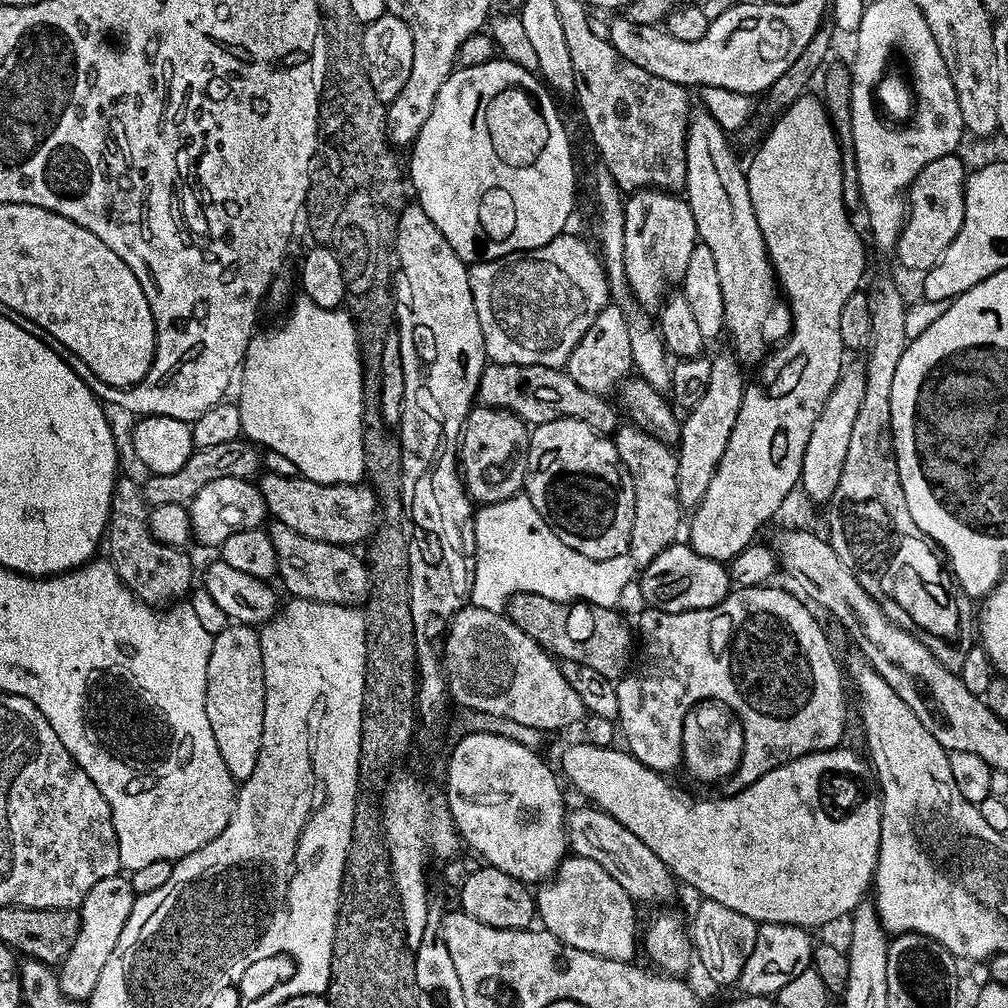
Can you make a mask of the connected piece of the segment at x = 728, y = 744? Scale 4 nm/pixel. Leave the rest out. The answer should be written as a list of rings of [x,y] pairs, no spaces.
[[[718,702],[697,704],[683,720],[683,752],[684,770],[694,779],[706,784],[731,779],[744,756],[743,730],[735,713]]]

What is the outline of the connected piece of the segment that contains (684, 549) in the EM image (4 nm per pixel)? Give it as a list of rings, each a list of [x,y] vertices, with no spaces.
[[[687,542],[671,544],[654,562],[650,562],[638,576],[640,596],[649,608],[663,612],[685,612],[686,610],[706,610],[723,602],[733,591],[734,581],[729,569],[719,560],[702,558]]]

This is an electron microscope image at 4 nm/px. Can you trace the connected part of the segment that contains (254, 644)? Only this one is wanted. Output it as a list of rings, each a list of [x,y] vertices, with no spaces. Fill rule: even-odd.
[[[232,622],[212,638],[210,662],[206,666],[206,718],[210,718],[214,742],[218,742],[218,750],[222,750],[222,762],[226,762],[233,780],[248,780],[250,774],[254,774],[254,766],[258,762],[264,721],[264,663],[260,633],[253,625]]]

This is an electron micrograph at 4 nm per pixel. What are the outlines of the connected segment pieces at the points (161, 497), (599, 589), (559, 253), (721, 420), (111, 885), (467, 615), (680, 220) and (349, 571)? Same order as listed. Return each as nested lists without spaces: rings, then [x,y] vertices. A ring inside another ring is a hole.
[[[244,438],[234,442],[222,442],[218,446],[196,448],[190,454],[190,458],[186,458],[186,466],[174,470],[174,474],[149,475],[147,477],[149,480],[143,481],[142,484],[144,499],[149,505],[183,504],[187,506],[192,503],[192,499],[196,497],[198,490],[205,488],[209,482],[214,482],[218,478],[242,478],[247,480],[255,477],[261,471],[261,468],[261,453]]]
[[[517,494],[506,498],[497,504],[483,505],[475,513],[476,518],[476,573],[474,574],[474,589],[482,590],[482,588],[501,588],[504,594],[513,592],[533,592],[534,594],[542,594],[546,598],[554,598],[565,602],[583,602],[591,604],[597,608],[616,608],[619,605],[620,595],[628,588],[628,583],[633,583],[634,577],[637,575],[638,569],[636,564],[627,556],[627,554],[618,558],[606,558],[605,560],[595,560],[594,558],[586,558],[586,554],[578,554],[578,550],[570,550],[570,546],[566,546],[566,542],[562,542],[562,538],[558,538],[558,534],[554,534],[554,530],[542,518],[542,514],[538,514],[538,510],[534,510],[534,502],[530,502],[530,498],[526,494]]]
[[[561,232],[546,246],[498,260],[479,260],[469,267],[470,294],[482,326],[484,355],[491,363],[564,368],[582,334],[610,302],[599,255],[593,245],[570,233]]]
[[[727,351],[711,357],[710,386],[706,386],[706,394],[702,394],[701,401],[682,420],[678,441],[678,498],[684,506],[702,502],[710,486],[710,478],[714,478],[714,470],[718,462],[722,462],[722,454],[726,454],[726,442],[730,442],[730,430],[734,430],[738,410],[742,406],[746,387],[746,379],[740,373],[742,364],[736,359],[735,351]]]
[[[124,874],[102,878],[102,882],[95,884],[90,894],[86,894],[83,904],[78,909],[80,929],[77,932],[76,941],[58,965],[60,989],[71,1000],[87,1001],[92,995],[94,986],[98,986],[98,978],[102,978],[102,970],[114,946],[118,946],[122,926],[126,926],[126,918],[130,918],[136,897],[131,879]]]
[[[465,606],[452,618],[442,640],[442,671],[448,681],[448,693],[469,713],[482,712],[485,716],[506,718],[522,726],[538,729],[542,734],[559,728],[572,728],[585,719],[586,709],[574,686],[566,682],[560,664],[530,634],[518,630],[503,611],[491,612],[488,608]]]
[[[668,190],[631,193],[624,200],[626,226],[626,278],[641,309],[657,311],[669,295],[671,284],[683,285],[686,265],[694,254],[698,233],[694,214],[683,195]]]
[[[273,523],[270,528],[272,545],[276,551],[278,580],[284,583],[289,597],[297,600],[314,600],[323,604],[360,606],[367,601],[372,590],[370,569],[363,559],[355,556],[351,547],[306,538],[290,526]]]

